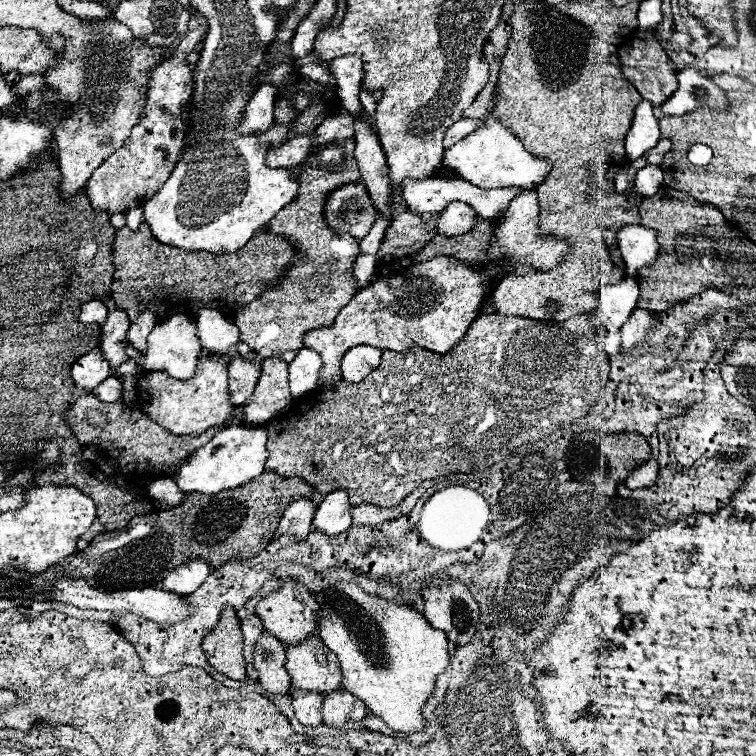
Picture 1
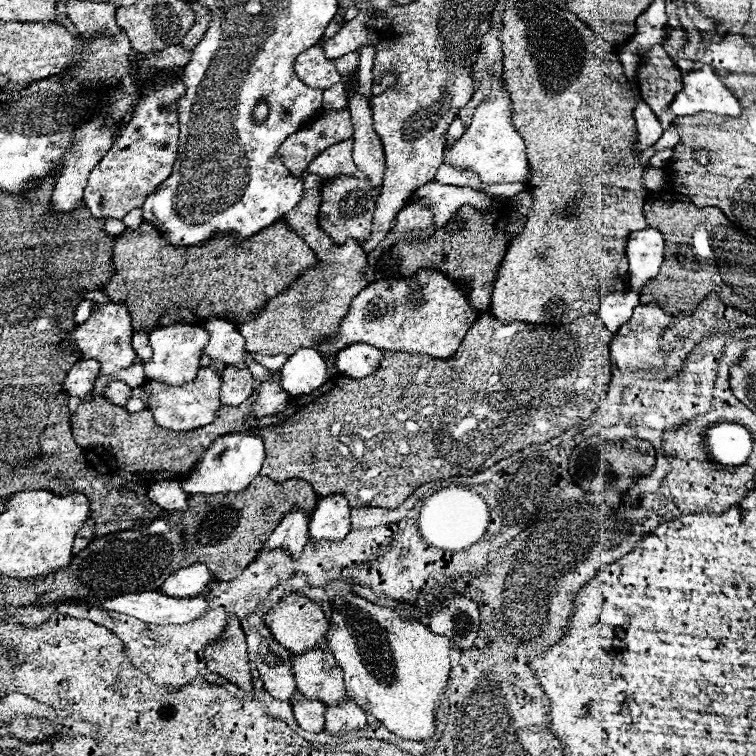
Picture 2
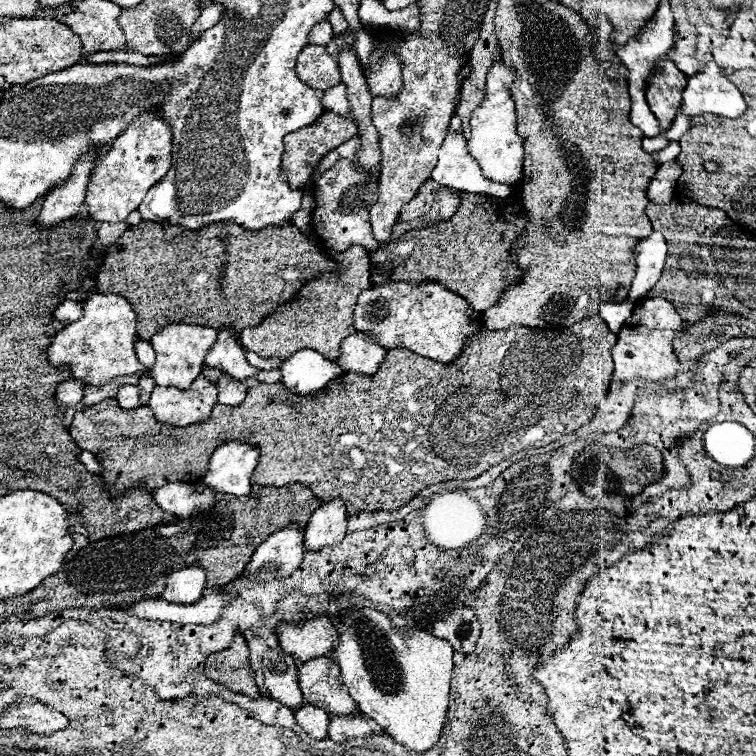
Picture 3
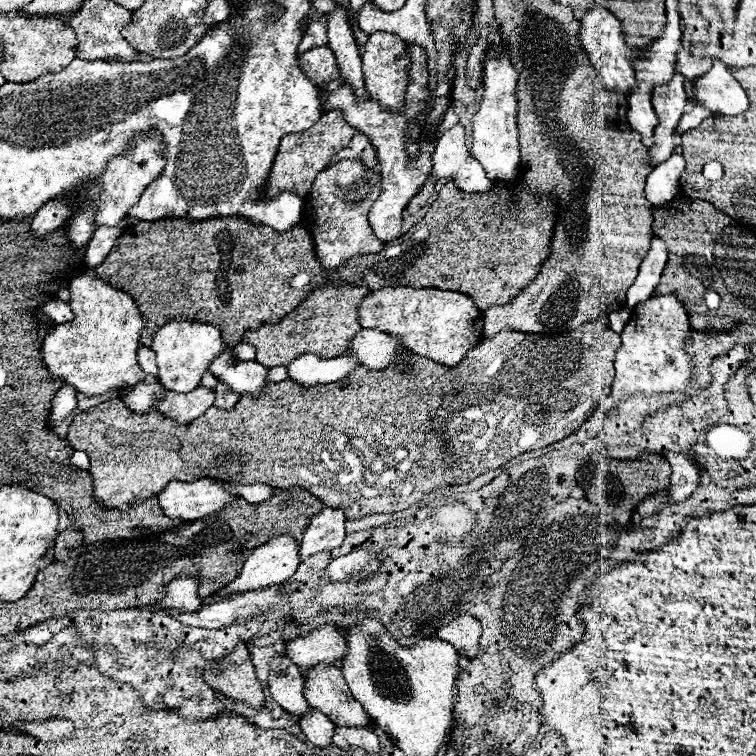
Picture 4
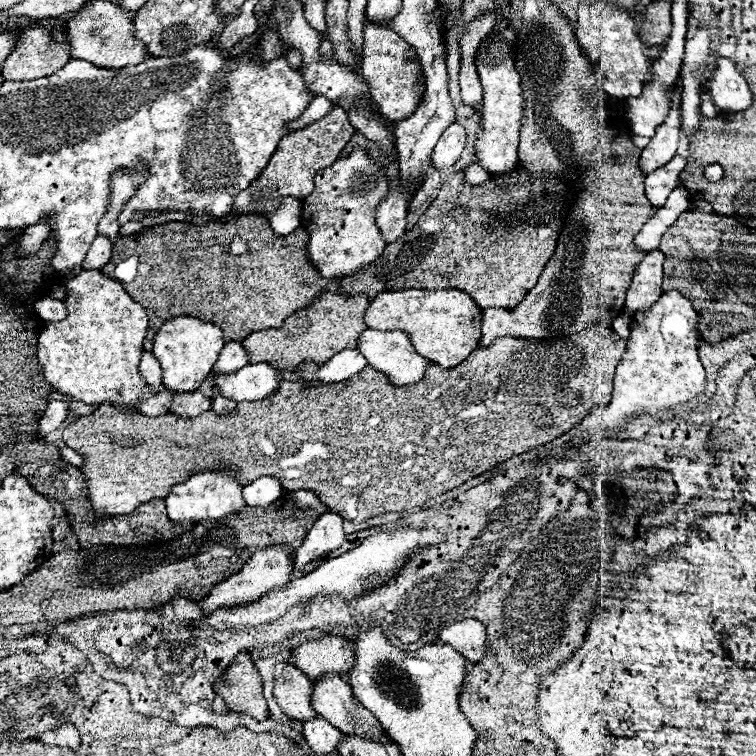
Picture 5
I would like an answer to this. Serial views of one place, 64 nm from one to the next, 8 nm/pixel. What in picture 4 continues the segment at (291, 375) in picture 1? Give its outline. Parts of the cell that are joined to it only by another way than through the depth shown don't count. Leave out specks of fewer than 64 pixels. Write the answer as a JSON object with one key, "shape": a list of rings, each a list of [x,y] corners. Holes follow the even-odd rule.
{"shape":[[[302,354],[292,364],[288,364],[288,378],[298,382],[302,388],[312,388],[316,384],[330,384],[348,376],[360,364],[348,354],[338,358],[320,358],[316,354]]]}

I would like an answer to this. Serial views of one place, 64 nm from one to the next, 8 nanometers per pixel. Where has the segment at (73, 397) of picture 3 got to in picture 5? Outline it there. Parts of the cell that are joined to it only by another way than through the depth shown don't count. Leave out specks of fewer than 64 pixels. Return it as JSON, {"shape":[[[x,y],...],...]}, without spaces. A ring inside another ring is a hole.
{"shape":[[[52,400],[44,412],[44,416],[40,418],[40,424],[38,424],[38,436],[46,436],[50,434],[52,430],[56,430],[68,416],[68,402],[64,400]]]}

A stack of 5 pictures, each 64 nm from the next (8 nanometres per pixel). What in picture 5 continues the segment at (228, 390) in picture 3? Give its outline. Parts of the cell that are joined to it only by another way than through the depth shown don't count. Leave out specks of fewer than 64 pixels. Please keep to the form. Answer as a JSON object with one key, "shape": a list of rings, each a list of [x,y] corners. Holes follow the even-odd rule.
{"shape":[[[220,392],[216,394],[216,398],[214,398],[214,402],[212,402],[212,410],[220,412],[220,414],[228,414],[228,412],[232,412],[234,408],[236,408],[236,402],[234,402],[234,400],[224,398]]]}

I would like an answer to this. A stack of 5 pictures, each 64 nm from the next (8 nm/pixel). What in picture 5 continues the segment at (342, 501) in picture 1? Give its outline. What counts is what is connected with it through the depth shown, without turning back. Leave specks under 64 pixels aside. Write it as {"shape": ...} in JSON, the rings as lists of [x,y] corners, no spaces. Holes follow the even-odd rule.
{"shape":[[[324,512],[314,522],[314,526],[308,530],[304,544],[296,550],[294,558],[294,570],[300,572],[304,566],[308,566],[316,556],[326,556],[330,550],[342,546],[346,534],[342,530],[344,518],[336,512]]]}

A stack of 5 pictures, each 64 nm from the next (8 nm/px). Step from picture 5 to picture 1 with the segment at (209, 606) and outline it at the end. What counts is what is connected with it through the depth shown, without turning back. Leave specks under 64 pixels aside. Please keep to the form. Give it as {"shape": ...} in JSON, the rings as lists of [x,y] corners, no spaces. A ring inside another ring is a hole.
{"shape":[[[298,498],[294,500],[282,520],[280,520],[280,526],[278,526],[278,532],[276,532],[276,538],[282,536],[282,534],[296,534],[300,540],[310,532],[312,528],[312,520],[314,520],[314,512],[316,512],[318,504],[312,500],[312,498]]]}

